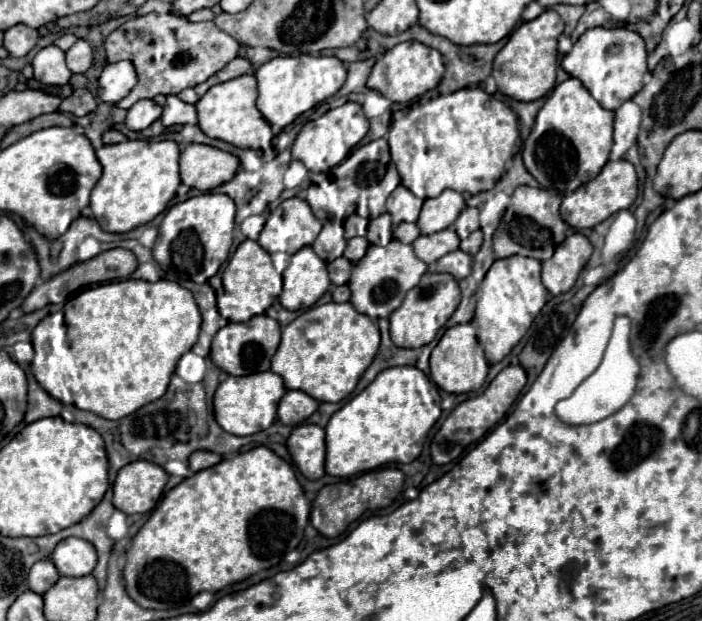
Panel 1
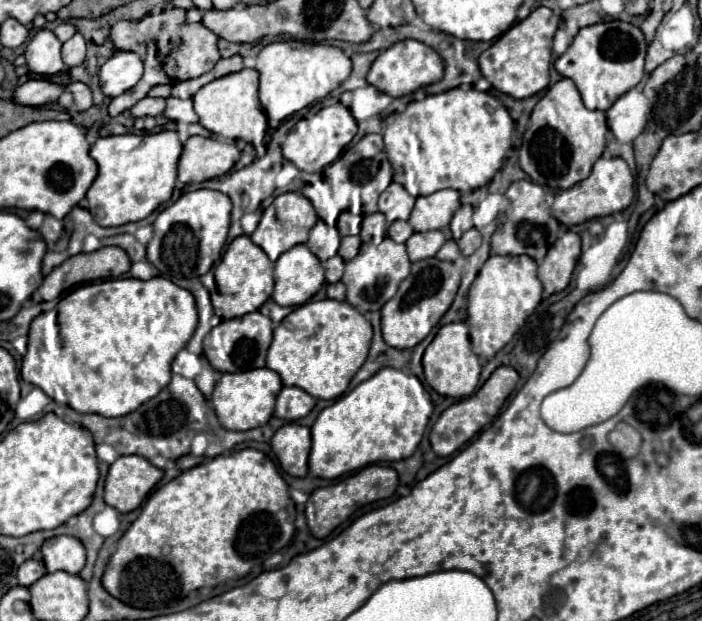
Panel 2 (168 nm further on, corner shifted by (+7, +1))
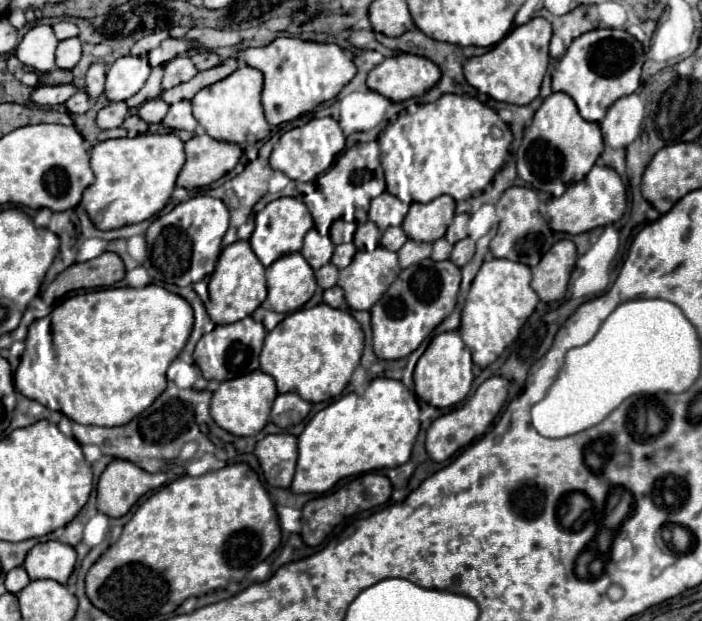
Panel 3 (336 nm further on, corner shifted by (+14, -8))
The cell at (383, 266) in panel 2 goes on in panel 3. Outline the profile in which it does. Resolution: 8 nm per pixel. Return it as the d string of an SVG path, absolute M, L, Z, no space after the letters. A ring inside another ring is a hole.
M379 245L371 253L369 251L357 251L357 255L353 257L353 263L349 267L341 269L339 287L343 287L345 301L351 309L369 311L381 299L381 295L389 289L389 285L397 279L399 273L401 273L401 267L399 267L399 261L397 261L397 253L385 251L385 247Z

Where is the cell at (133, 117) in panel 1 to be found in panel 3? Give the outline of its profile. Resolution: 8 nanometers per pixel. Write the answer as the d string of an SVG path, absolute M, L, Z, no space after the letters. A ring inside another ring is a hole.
M157 97L157 99L145 101L145 103L139 107L137 115L139 115L145 123L161 123L163 117L167 115L167 111L169 111L169 105L167 105L163 99Z

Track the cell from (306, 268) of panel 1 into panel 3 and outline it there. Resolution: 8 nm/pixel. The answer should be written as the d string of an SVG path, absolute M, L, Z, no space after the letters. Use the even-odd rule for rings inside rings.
M289 253L273 267L267 267L267 299L271 311L293 313L301 309L315 293L317 283L313 269L301 253Z

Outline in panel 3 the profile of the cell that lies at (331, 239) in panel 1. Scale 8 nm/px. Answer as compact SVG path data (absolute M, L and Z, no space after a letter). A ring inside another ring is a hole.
M313 226L311 231L305 235L301 255L303 255L303 257L307 259L307 263L317 271L319 267L323 267L323 265L327 265L327 263L331 261L333 249L335 249L335 245L333 245L330 235L321 235Z

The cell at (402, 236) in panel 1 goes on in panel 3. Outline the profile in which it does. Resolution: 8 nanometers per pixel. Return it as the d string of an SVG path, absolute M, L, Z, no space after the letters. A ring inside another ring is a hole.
M389 227L381 237L381 245L387 247L389 251L399 251L405 241L407 241L407 235L403 233L401 227Z

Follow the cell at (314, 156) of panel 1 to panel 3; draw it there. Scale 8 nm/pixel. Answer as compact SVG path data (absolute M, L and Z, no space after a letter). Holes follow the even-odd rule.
M333 117L311 119L303 127L295 127L281 135L279 143L275 145L269 157L269 165L277 171L283 171L293 181L307 183L313 181L317 175L321 175L323 171L327 171L343 149L345 149L345 135Z

